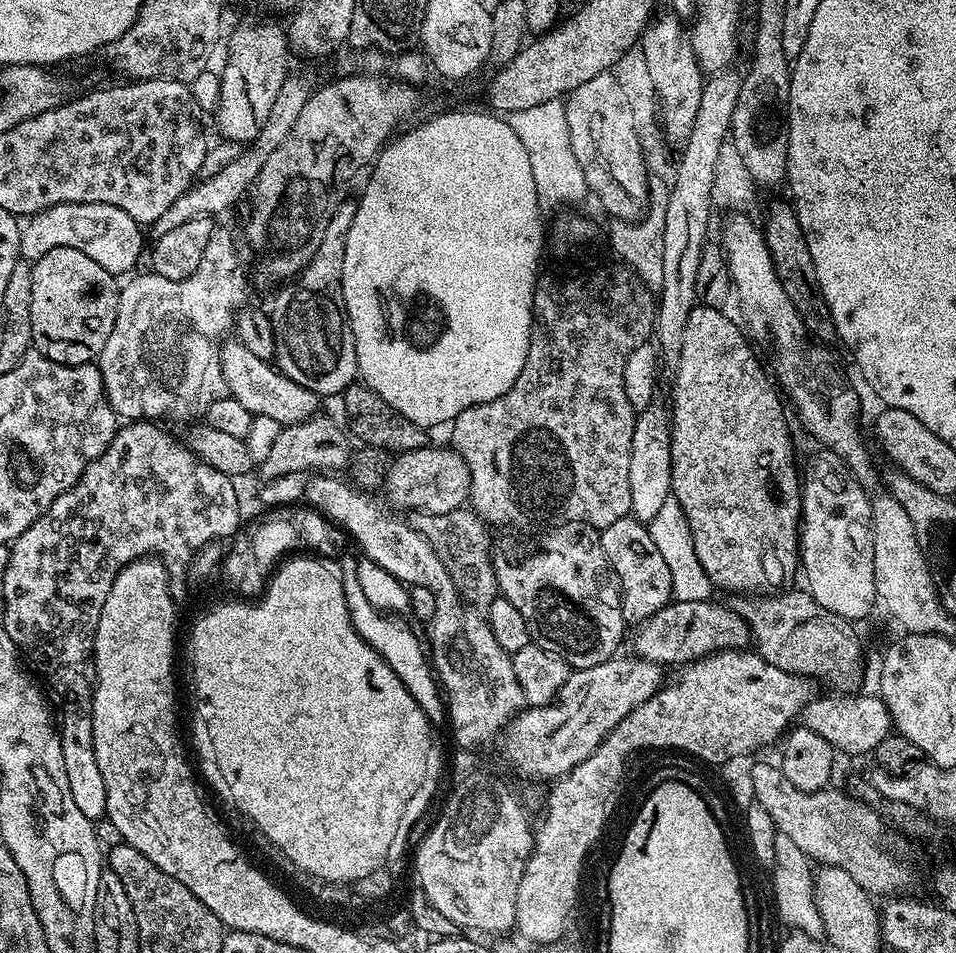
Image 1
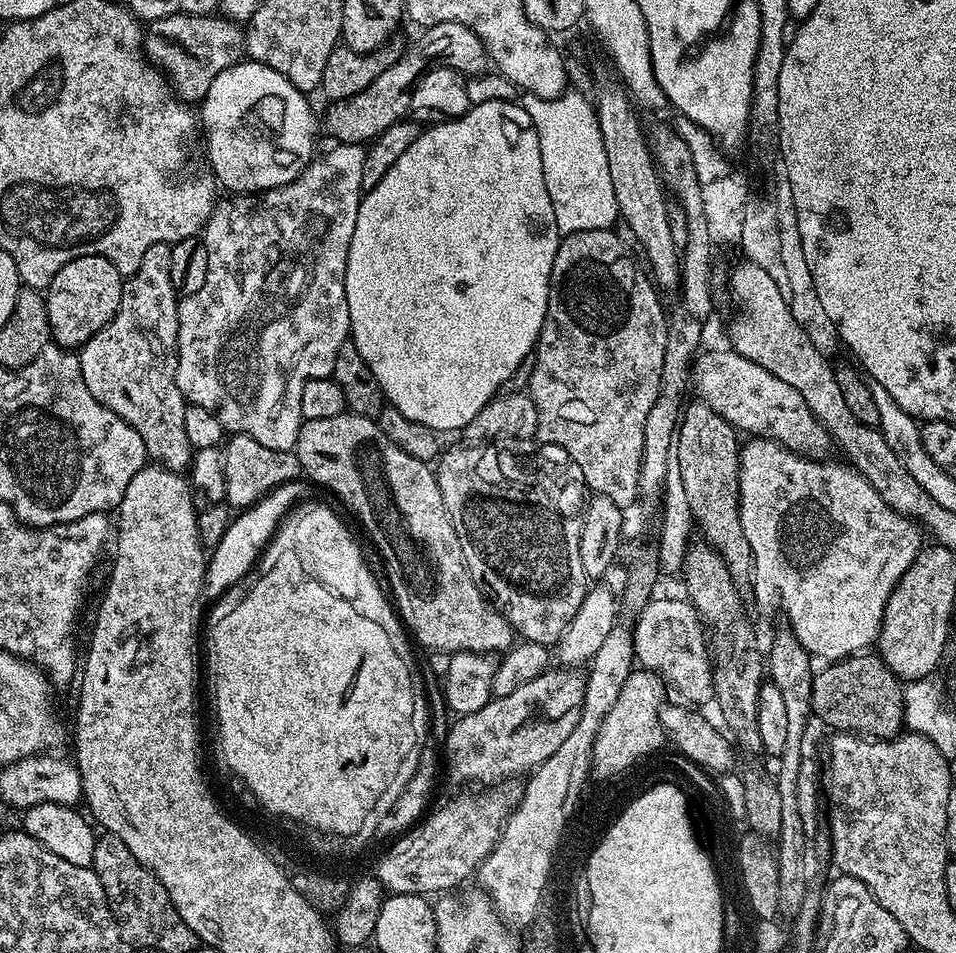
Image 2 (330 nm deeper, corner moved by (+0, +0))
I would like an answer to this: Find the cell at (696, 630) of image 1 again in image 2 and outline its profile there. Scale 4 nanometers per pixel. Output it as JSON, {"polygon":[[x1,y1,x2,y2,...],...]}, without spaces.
{"polygon":[[545,670,538,678,526,682,526,686,514,690,514,694,495,697,474,714,453,719,452,729,448,732,448,768,454,779,488,780,491,776,508,776,511,772,531,773,547,762,566,738,570,738,570,730,578,726,586,680,576,670,552,671]]}

